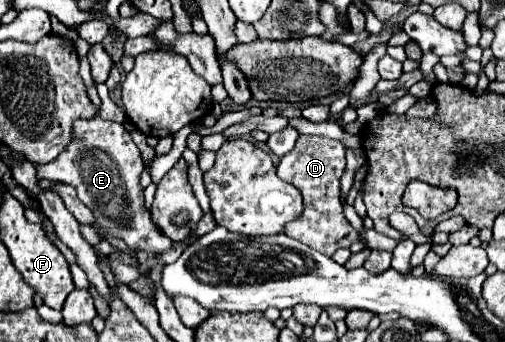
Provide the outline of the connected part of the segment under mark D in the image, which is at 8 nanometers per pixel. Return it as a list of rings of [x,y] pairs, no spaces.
[[[299,135],[295,147],[285,153],[277,165],[277,175],[287,183],[295,185],[303,193],[303,215],[289,223],[285,235],[309,245],[311,249],[333,255],[341,247],[351,247],[355,241],[365,241],[371,249],[393,251],[393,239],[377,233],[375,229],[363,229],[361,233],[351,227],[351,223],[343,217],[343,207],[339,201],[339,179],[345,169],[345,147],[339,141],[319,135]]]

